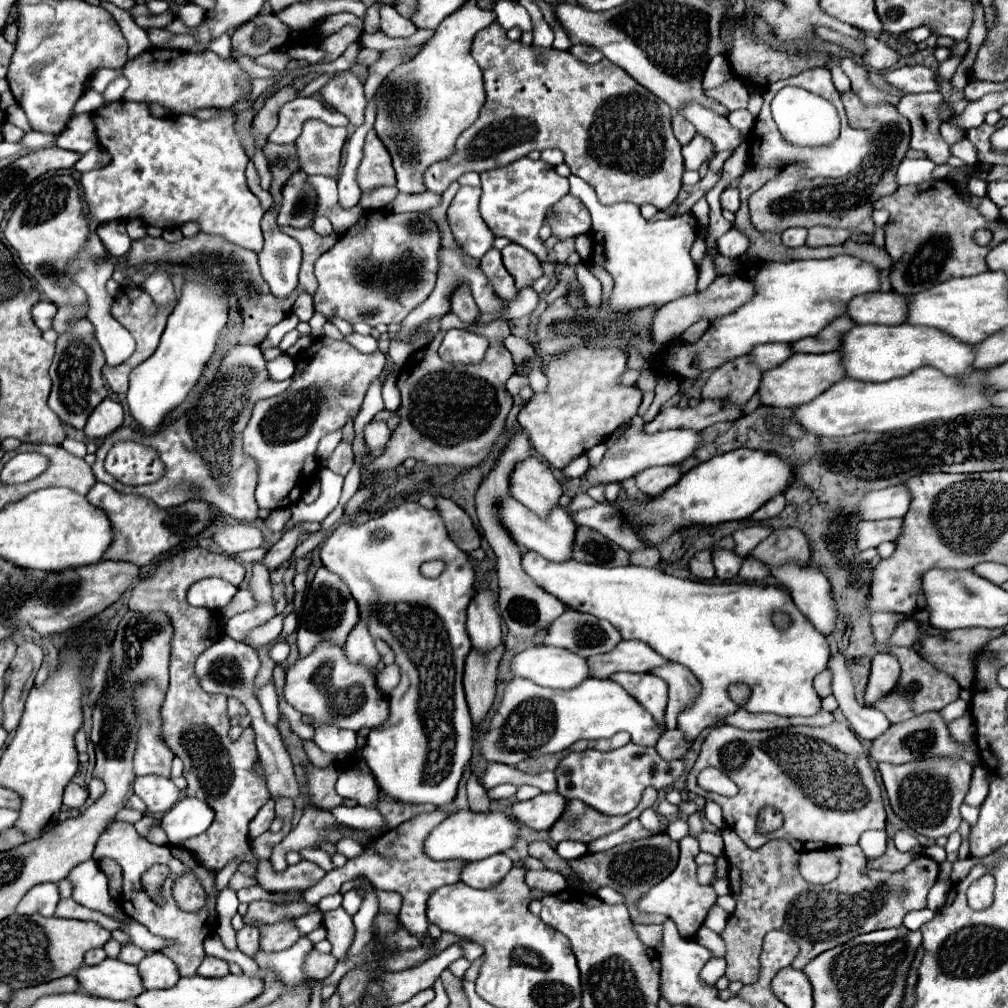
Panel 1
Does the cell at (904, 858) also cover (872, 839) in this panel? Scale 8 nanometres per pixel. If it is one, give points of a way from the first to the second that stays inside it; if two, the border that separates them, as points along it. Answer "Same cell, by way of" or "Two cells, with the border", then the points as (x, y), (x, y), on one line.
Two cells, with the border (867, 859), (881, 856), (886, 851), (887, 837)

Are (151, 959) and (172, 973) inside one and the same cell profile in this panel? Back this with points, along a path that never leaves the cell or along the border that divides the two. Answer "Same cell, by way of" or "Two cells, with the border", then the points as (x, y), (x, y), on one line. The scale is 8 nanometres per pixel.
Same cell, by way of (162, 966)

